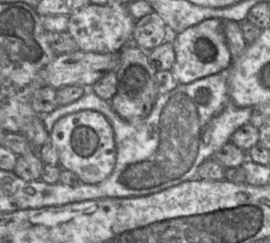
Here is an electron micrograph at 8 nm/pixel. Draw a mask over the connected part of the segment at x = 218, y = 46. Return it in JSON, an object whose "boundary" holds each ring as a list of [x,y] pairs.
{"boundary":[[[217,18],[206,19],[175,36],[175,62],[171,72],[179,84],[188,84],[217,73],[226,73],[229,69],[233,61],[223,33],[223,25],[224,22]]]}

